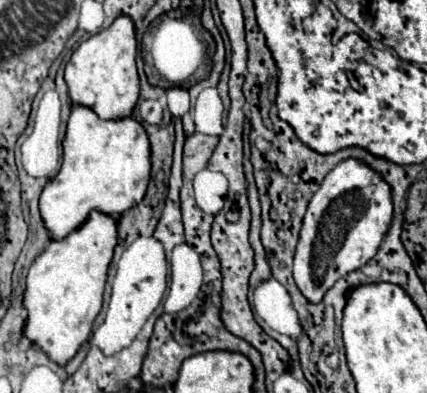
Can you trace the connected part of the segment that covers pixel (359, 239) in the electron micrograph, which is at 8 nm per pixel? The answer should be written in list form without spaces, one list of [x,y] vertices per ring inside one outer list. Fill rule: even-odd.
[[[356,159],[338,163],[314,193],[302,221],[294,255],[296,285],[302,295],[318,303],[346,273],[366,265],[378,251],[392,219],[392,199],[386,181]]]

